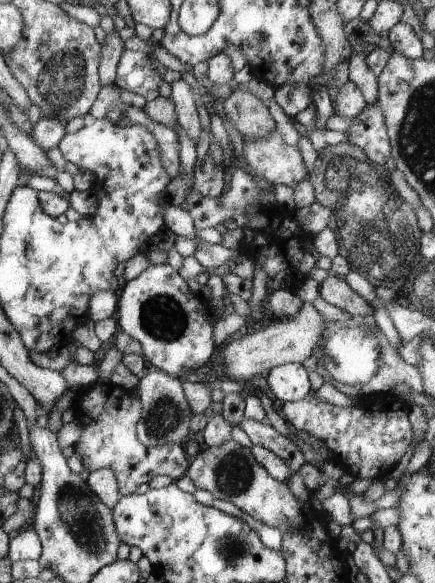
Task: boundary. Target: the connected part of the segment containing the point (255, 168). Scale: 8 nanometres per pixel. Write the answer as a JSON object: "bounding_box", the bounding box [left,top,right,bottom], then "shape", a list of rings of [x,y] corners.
{"bounding_box":[242,128,309,189],"shape":[[[276,128],[264,139],[246,143],[243,141],[242,155],[250,174],[273,185],[294,189],[300,181],[309,179],[309,171],[297,146],[286,144],[283,135]]]}

